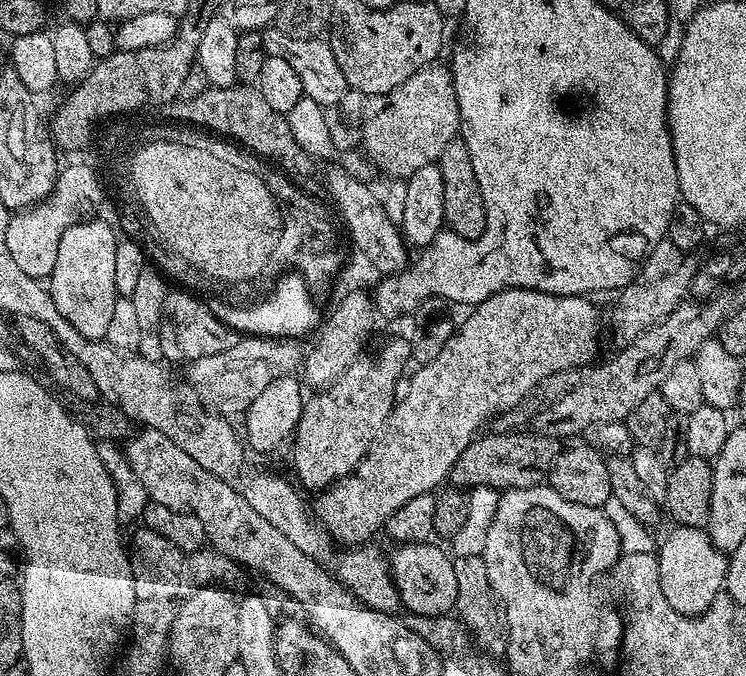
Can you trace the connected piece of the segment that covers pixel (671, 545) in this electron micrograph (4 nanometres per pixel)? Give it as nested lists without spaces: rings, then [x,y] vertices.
[[[682,524],[673,529],[658,544],[662,594],[666,594],[666,602],[683,616],[699,616],[721,595],[728,578],[729,557],[716,549],[704,528]]]

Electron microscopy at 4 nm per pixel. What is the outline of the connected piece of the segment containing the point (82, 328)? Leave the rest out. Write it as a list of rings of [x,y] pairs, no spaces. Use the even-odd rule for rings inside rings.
[[[101,218],[71,224],[55,241],[58,254],[50,265],[50,291],[58,314],[87,340],[104,340],[116,301],[116,246],[118,232]]]

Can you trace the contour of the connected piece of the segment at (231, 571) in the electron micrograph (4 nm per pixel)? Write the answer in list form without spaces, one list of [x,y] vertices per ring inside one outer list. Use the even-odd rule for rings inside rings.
[[[143,526],[137,527],[135,534],[128,546],[129,560],[131,562],[131,578],[134,584],[134,592],[137,601],[183,601],[191,593],[201,587],[209,587],[217,584],[231,584],[242,573],[239,564],[220,552],[215,552],[210,546],[200,548],[194,552],[183,552],[174,546],[169,539],[162,537],[157,532]]]

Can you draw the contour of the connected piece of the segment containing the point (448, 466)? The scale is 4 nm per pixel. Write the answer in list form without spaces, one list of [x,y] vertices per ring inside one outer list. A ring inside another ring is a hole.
[[[504,288],[500,292],[494,292],[490,298],[479,301],[475,305],[477,308],[461,324],[459,321],[458,327],[452,333],[452,337],[448,340],[446,346],[442,346],[442,351],[438,353],[438,358],[434,358],[434,362],[430,362],[429,364],[419,365],[415,369],[417,372],[412,377],[410,377],[411,375],[407,377],[406,387],[403,389],[402,395],[392,405],[392,413],[386,418],[386,422],[382,426],[378,438],[372,443],[370,450],[362,458],[362,462],[358,462],[358,466],[349,476],[343,476],[341,480],[323,489],[317,495],[320,497],[316,500],[316,508],[314,504],[315,519],[323,524],[324,529],[327,530],[333,541],[337,545],[348,544],[344,546],[363,546],[369,543],[373,539],[372,535],[378,530],[380,532],[385,527],[385,524],[396,510],[402,509],[402,506],[406,505],[406,502],[410,502],[412,498],[417,498],[419,495],[426,495],[428,493],[435,493],[437,491],[436,487],[443,480],[447,481],[451,477],[454,462],[458,462],[458,454],[462,454],[462,450],[466,450],[466,446],[470,446],[470,442],[475,440],[478,433],[483,429],[480,427],[491,416],[496,416],[499,412],[510,411],[515,404],[523,402],[524,396],[526,398],[531,397],[538,384],[544,378],[549,378],[550,374],[591,365],[597,359],[597,357],[595,358],[596,343],[600,340],[602,316],[600,320],[599,310],[588,300],[591,299],[587,295],[555,296],[554,294],[546,294],[545,292],[535,292],[529,288]]]

